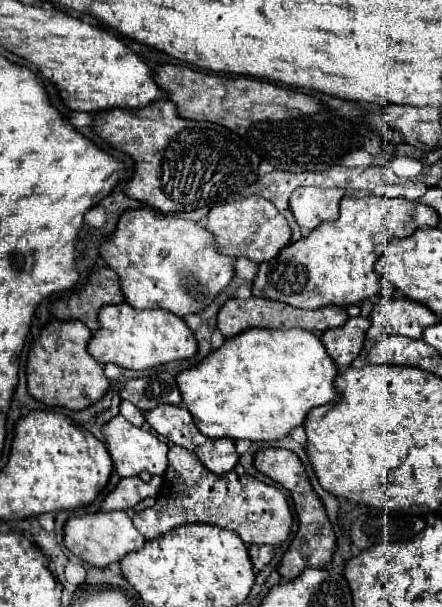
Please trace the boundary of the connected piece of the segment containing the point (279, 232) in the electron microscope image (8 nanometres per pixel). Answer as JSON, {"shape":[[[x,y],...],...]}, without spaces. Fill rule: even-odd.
{"shape":[[[247,197],[213,207],[207,217],[207,231],[213,233],[217,249],[223,255],[247,257],[255,263],[275,259],[279,251],[289,245],[291,239],[291,227],[283,219],[283,215],[275,209],[275,205],[267,203],[267,199],[263,197]]]}

